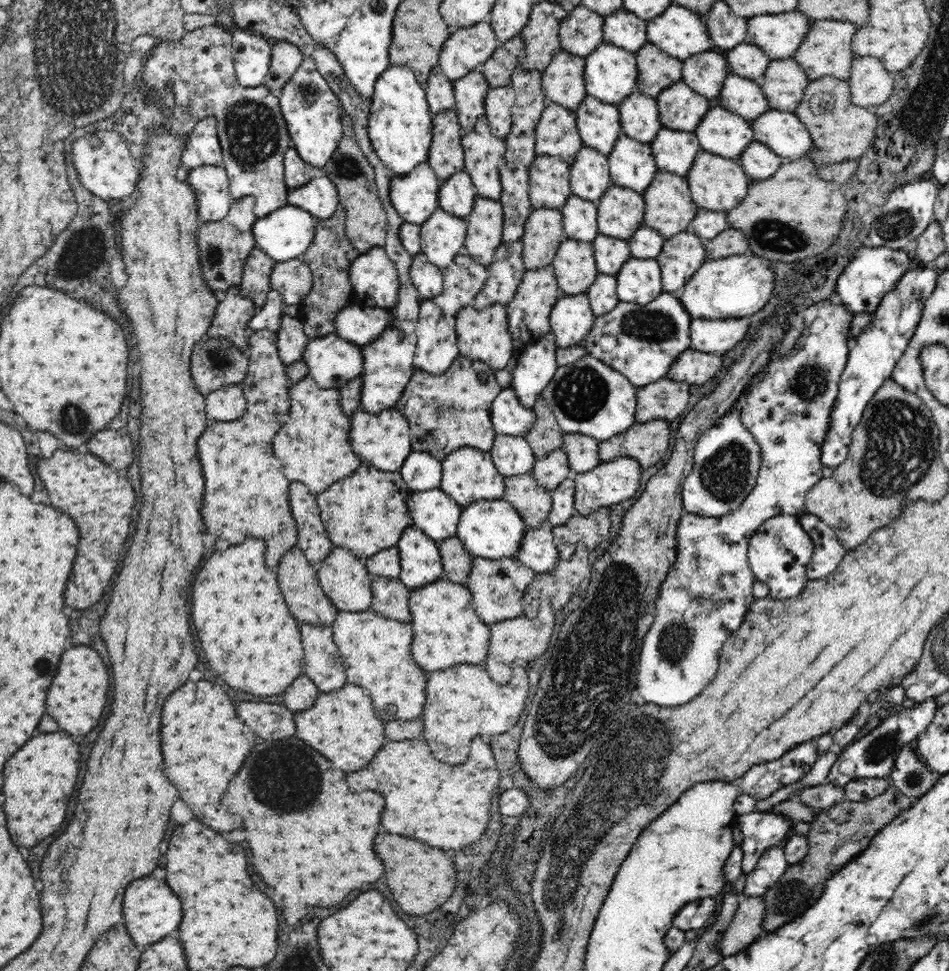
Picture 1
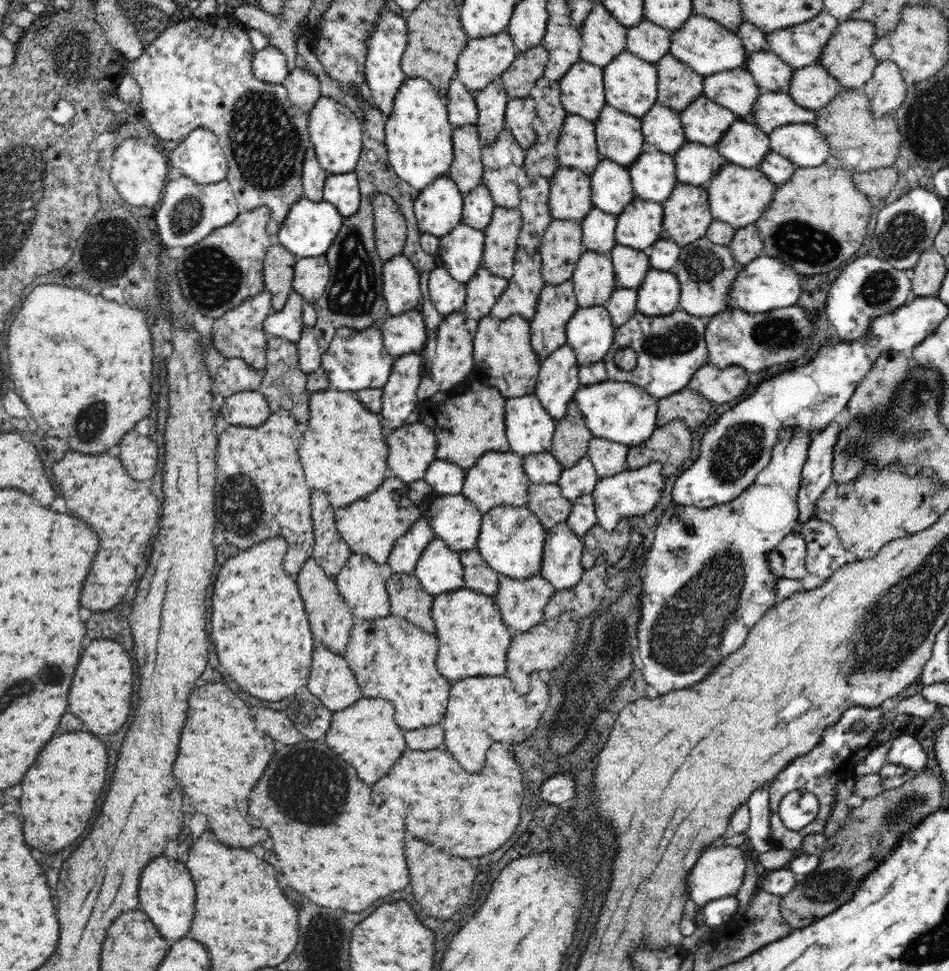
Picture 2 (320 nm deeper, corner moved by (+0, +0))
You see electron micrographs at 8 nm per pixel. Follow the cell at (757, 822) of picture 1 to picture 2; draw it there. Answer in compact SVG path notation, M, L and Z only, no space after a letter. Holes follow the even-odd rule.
M854 706L846 710L846 712L842 713L842 716L838 718L836 724L824 728L820 742L818 742L812 750L791 760L790 764L787 764L775 776L774 780L768 784L771 838L773 838L775 846L794 851L802 848L802 842L804 842L804 838L809 834L824 832L826 822L828 822L832 809L834 808L837 796L837 784L844 782L848 776L853 776L856 766L872 752L872 749L878 744L875 737L876 732L891 727L890 720L885 718L885 713L886 711L881 707L866 709L866 707ZM854 720L865 722L869 728L864 729L864 732L854 733L854 731L852 731L852 722ZM798 789L811 792L819 800L819 813L814 817L813 821L806 826L801 828L788 828L781 822L779 804L786 794Z

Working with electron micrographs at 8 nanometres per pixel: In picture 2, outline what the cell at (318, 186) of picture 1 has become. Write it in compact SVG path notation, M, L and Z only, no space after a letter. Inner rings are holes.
M355 171L329 174L324 185L323 200L331 202L344 217L356 214L360 208L360 183Z

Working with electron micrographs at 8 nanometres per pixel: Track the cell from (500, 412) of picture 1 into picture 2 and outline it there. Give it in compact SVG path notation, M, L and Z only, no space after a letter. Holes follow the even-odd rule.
M534 395L509 398L505 402L506 437L514 452L522 459L532 454L551 453L552 440L556 434L556 420L542 406L540 399Z

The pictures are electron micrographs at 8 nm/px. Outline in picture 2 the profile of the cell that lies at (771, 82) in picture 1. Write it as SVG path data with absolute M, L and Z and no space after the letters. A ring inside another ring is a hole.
M816 64L794 70L788 94L796 104L817 111L848 90L821 64Z

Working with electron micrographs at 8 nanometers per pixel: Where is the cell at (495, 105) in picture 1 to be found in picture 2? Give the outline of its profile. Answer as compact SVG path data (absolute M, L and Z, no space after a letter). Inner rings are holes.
M529 96L509 99L506 107L505 128L510 129L525 150L532 147L536 140L534 129L536 105L536 101Z

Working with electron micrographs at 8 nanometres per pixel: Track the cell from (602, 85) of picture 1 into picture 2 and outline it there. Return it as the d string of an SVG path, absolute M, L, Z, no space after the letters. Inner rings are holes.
M630 51L621 52L603 68L604 93L607 104L642 118L657 103L658 73L654 63L638 58Z

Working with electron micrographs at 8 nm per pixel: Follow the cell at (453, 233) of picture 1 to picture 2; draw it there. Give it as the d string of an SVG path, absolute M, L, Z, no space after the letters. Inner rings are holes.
M460 224L439 238L438 261L454 280L466 284L483 266L484 231Z

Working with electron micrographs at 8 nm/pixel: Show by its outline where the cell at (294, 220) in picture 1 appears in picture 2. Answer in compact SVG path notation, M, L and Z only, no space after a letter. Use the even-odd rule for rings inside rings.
M302 197L288 211L282 228L278 231L277 242L285 246L298 258L308 258L327 254L329 246L344 226L345 217L331 202L314 202Z

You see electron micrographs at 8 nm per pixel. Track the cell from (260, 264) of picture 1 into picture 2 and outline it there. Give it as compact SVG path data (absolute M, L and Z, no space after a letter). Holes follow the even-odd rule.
M276 242L266 251L263 273L266 290L272 294L272 307L281 311L293 291L294 267L298 257Z

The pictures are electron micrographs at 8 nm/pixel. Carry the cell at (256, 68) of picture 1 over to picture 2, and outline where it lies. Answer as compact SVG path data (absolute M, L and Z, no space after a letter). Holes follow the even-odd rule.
M272 45L255 52L252 70L256 79L272 85L283 85L289 73L284 53Z

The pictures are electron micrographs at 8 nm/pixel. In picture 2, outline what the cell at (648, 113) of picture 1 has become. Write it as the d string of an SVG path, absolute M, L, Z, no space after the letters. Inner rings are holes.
M658 102L641 118L641 125L644 140L663 153L674 156L688 141L680 112Z

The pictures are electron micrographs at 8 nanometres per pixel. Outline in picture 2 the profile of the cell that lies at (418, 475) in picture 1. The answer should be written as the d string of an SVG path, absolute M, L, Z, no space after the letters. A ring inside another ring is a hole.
M436 460L428 466L423 479L434 488L434 494L437 496L458 495L462 494L465 471L450 461Z

